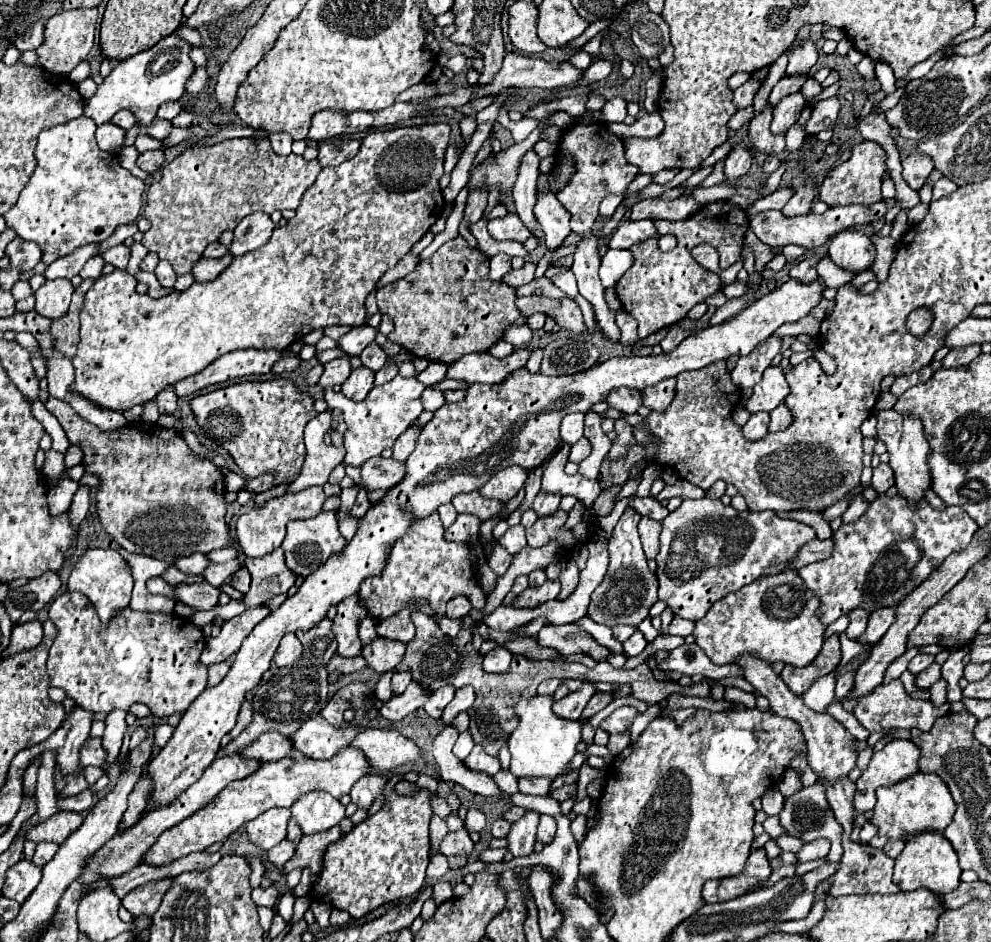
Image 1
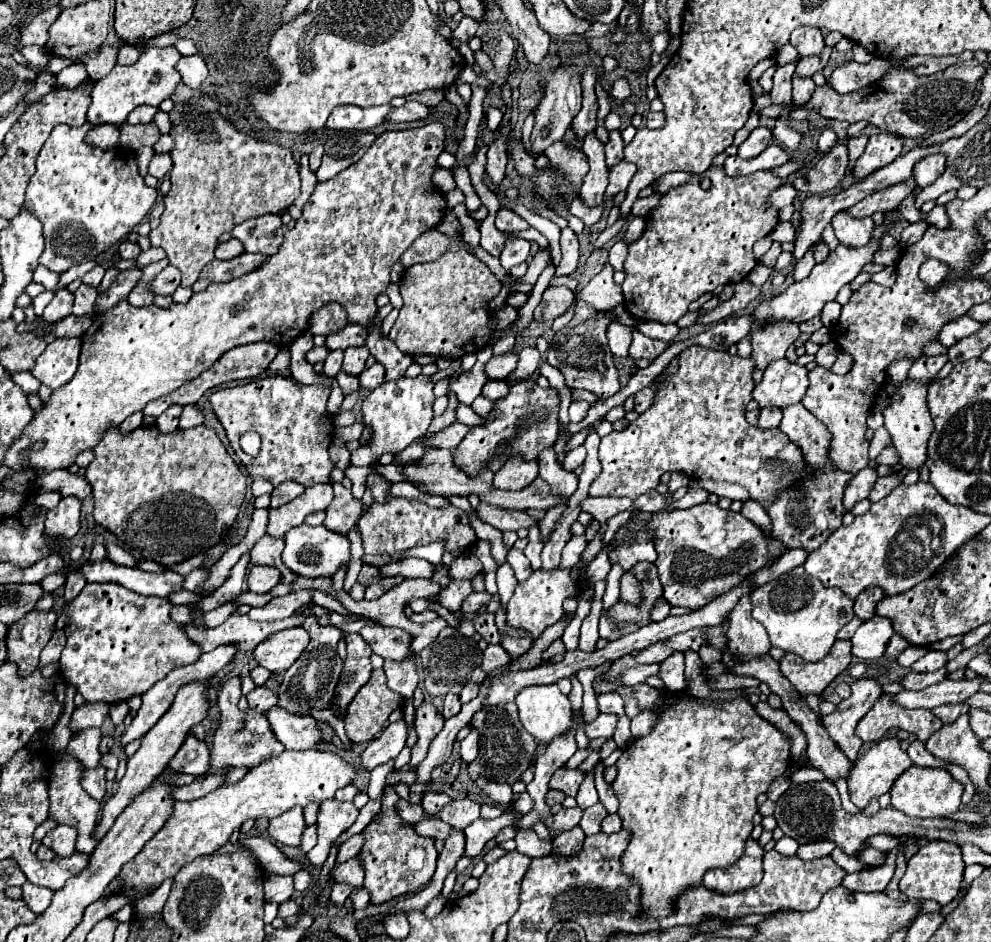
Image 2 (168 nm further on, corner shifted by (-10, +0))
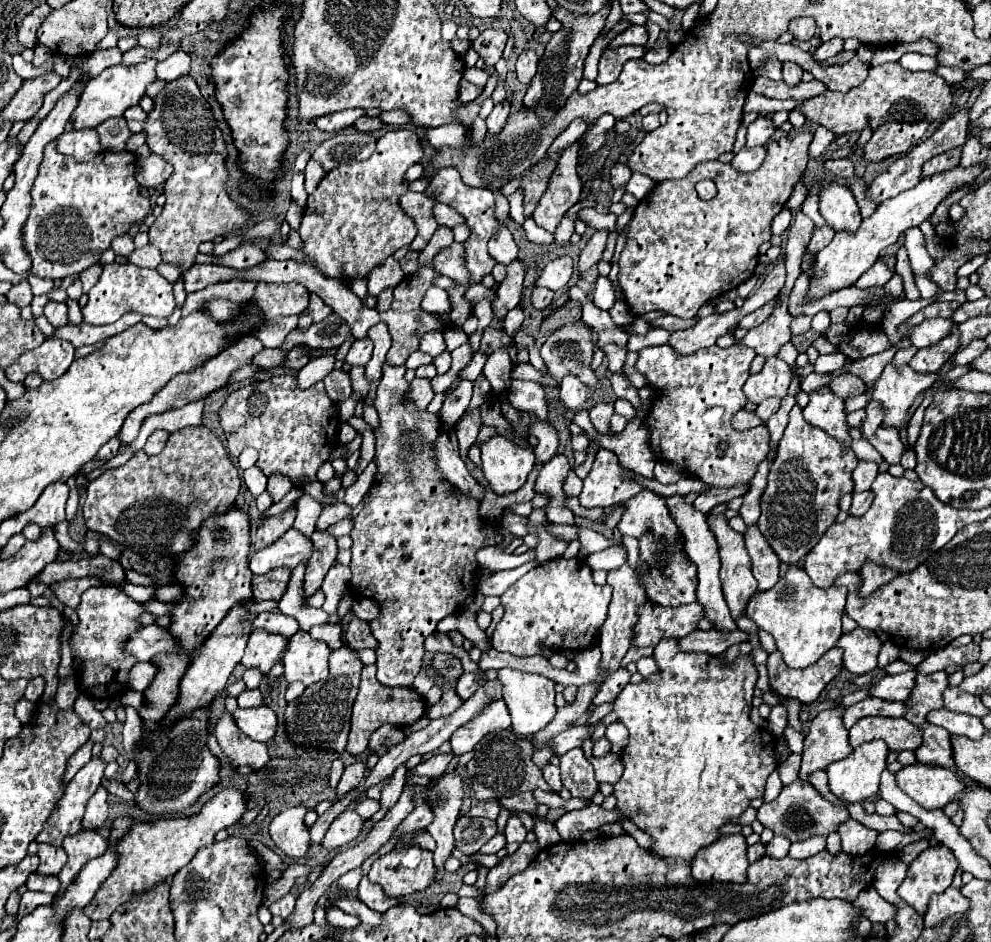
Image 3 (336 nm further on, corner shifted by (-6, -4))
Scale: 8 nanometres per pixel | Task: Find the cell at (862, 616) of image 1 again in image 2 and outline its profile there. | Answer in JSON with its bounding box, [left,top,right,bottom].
[854,588,884,622]

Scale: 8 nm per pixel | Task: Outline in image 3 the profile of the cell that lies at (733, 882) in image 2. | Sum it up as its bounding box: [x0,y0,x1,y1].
[690,834,746,882]

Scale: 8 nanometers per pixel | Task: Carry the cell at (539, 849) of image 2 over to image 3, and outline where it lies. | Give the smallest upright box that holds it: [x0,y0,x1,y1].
[504,818,526,844]

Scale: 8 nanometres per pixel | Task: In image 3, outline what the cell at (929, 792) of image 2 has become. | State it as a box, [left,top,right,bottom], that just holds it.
[896,764,964,808]

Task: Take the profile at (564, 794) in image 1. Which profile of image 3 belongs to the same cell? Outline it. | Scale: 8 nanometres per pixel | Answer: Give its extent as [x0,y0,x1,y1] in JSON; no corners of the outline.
[498,792,538,812]

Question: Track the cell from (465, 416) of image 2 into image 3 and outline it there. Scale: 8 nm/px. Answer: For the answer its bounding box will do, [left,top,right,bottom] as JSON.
[480,436,534,494]

